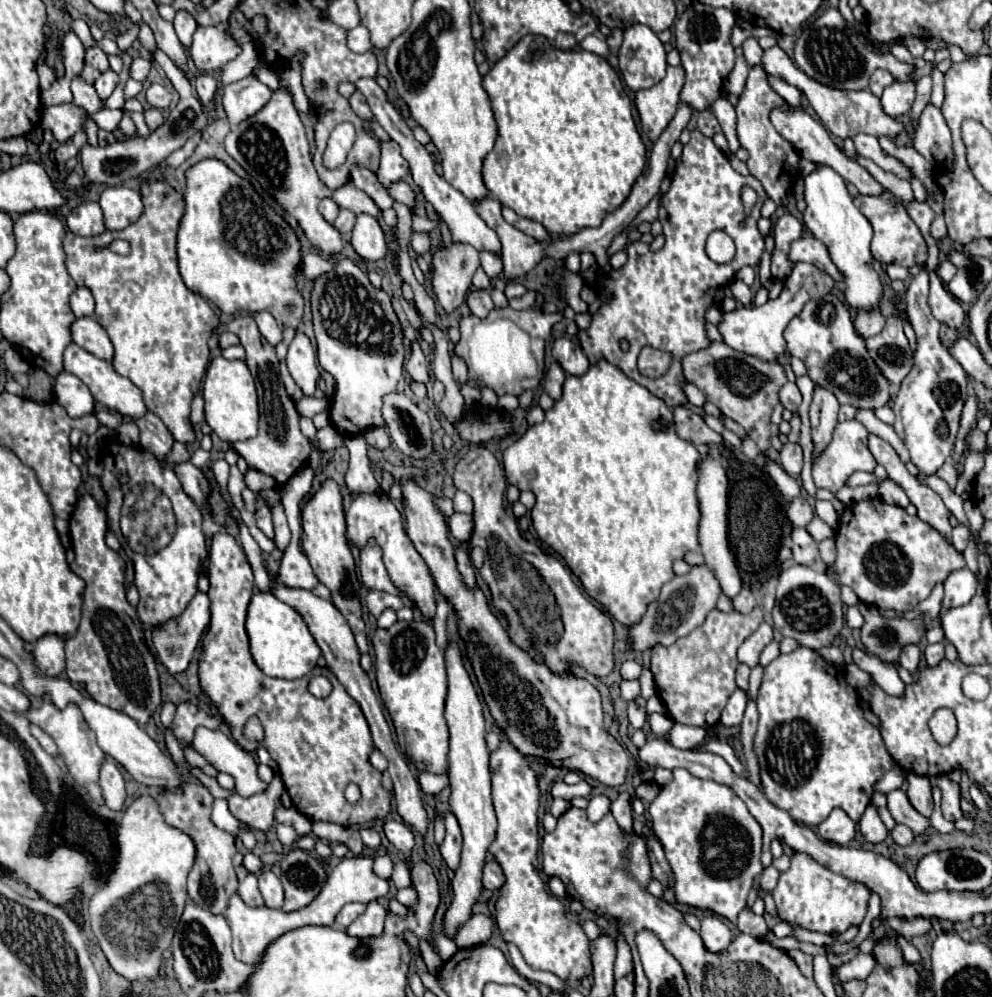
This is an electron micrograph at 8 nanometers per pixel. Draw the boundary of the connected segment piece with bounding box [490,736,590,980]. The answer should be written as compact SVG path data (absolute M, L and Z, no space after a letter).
M502 736L502 744L490 754L492 800L498 818L498 836L490 846L490 854L502 866L506 876L496 900L496 926L506 942L520 948L524 960L534 970L548 970L560 980L584 978L590 974L588 938L584 932L570 932L564 904L544 890L544 882L536 870L538 852L538 780L526 758Z

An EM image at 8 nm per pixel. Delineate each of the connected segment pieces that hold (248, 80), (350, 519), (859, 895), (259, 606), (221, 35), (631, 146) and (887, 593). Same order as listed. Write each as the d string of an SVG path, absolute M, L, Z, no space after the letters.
M246 76L224 88L222 106L226 110L230 124L238 126L244 118L250 118L260 108L264 108L270 96L272 90L268 86L258 82L254 76Z
M384 492L374 494L356 494L350 502L350 508L346 510L346 540L356 546L358 550L368 544L368 540L374 540L382 548L382 558L386 564L386 570L392 578L392 584L410 598L410 602L424 614L424 618L432 620L436 614L436 598L432 586L432 574L412 546L412 540L406 534L404 528L404 516L402 512L390 502L390 498Z
M796 852L792 854L790 868L780 874L778 886L774 888L772 896L776 900L780 920L812 932L840 934L850 926L858 926L864 920L870 890L856 880L834 874L832 870L820 866L808 854Z
M256 592L252 596L252 602L248 606L246 630L250 636L250 650L254 662L268 676L286 678L286 680L302 678L316 668L316 662L322 654L302 616L292 606L280 602L276 596L268 592Z
M198 26L194 32L190 56L200 72L218 72L238 54L240 46L222 28Z
M524 36L500 62L494 64L494 68L484 76L482 86L488 92L490 106L492 106L496 124L498 124L496 146L484 158L482 176L484 176L486 188L492 192L492 196L496 196L500 200L500 204L516 210L518 216L540 222L550 234L572 236L572 234L580 232L582 228L600 226L604 216L614 212L628 198L628 194L632 190L632 184L636 182L636 178L642 174L642 170L646 166L646 146L642 144L642 138L636 130L636 124L634 124L634 118L632 118L632 104L630 104L630 98L624 92L622 80L616 74L616 70L602 56L586 52L586 50L568 50L568 52L566 50L556 50L548 44L548 40L544 36Z
M874 498L862 500L842 512L836 530L836 560L826 568L826 574L832 576L838 586L852 588L860 602L868 606L908 612L930 596L938 580L946 580L950 572L964 566L966 562L960 552L956 552L932 526L918 516L910 516L900 506L888 506Z

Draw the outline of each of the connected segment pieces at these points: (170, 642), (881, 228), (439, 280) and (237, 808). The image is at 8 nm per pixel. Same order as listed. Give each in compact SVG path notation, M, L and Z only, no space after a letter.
M198 592L186 606L186 610L176 618L176 622L172 622L172 618L160 626L154 626L152 628L152 644L154 644L154 650L156 650L156 656L160 660L160 664L166 668L166 672L170 676L176 676L176 674L182 674L192 656L194 656L194 650L204 634L204 630L208 628L208 622L210 622L210 600L206 594Z
M884 192L880 196L864 196L860 194L858 198L854 198L854 204L858 206L858 210L868 218L868 222L874 228L874 238L872 238L872 256L882 262L882 264L900 264L910 268L912 264L924 264L928 258L928 248L926 242L918 230L918 226L914 224L914 220L906 214L904 208L894 204L894 194L892 192Z
M452 244L450 248L436 250L432 258L432 288L436 302L446 312L456 310L472 286L472 276L480 266L476 248L468 244Z
M274 774L270 788L266 788L260 794L254 794L250 798L242 798L240 794L232 794L228 798L230 812L248 828L252 830L268 830L274 824L274 812L276 812L276 802L284 792L284 784L278 774Z

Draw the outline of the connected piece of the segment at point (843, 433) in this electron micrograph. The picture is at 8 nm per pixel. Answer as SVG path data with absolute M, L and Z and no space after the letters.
M848 420L848 422L840 422L834 430L834 438L830 442L830 446L822 452L822 456L816 460L816 466L812 468L812 478L816 488L826 488L830 492L838 492L850 474L862 470L862 472L874 472L876 468L876 460L868 448L868 436L870 432L864 428L864 424L856 422L856 420Z

